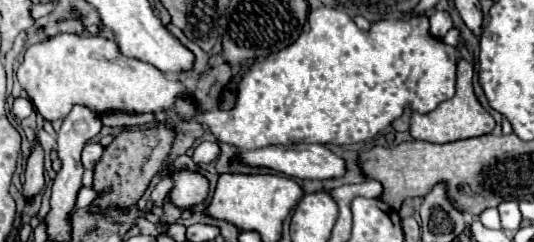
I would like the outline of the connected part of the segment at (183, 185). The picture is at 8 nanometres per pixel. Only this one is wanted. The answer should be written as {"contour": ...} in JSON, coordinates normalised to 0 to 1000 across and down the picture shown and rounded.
{"contour":[[[326,686],[307,694],[303,727],[311,727],[315,711],[326,711],[322,744],[326,744],[326,777],[318,785],[322,835],[337,860],[360,860],[375,835],[382,835],[386,802],[390,802],[390,744],[375,719],[375,711],[330,711]]]}

